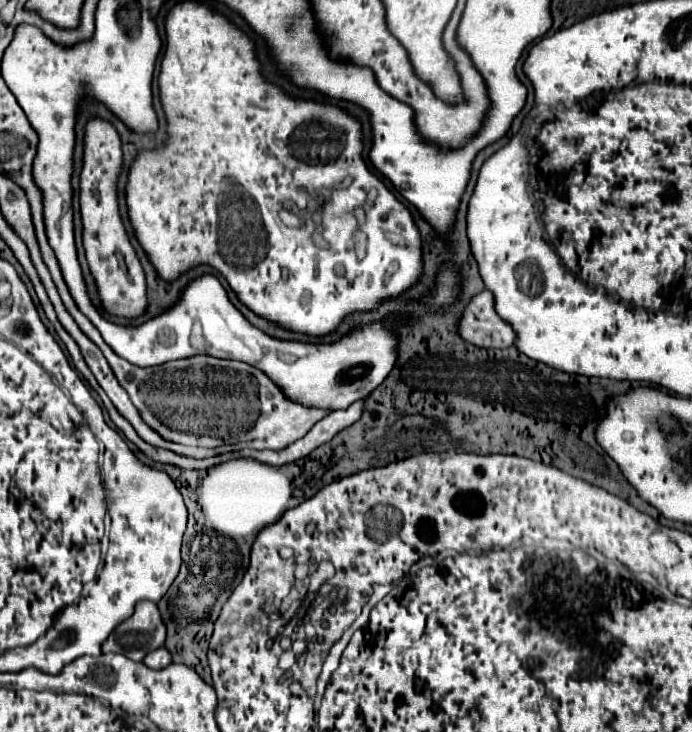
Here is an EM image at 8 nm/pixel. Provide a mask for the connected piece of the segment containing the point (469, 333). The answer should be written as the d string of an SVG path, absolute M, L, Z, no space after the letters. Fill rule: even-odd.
M482 291L470 299L458 321L458 335L476 347L506 349L514 345L514 331L494 311L494 295Z

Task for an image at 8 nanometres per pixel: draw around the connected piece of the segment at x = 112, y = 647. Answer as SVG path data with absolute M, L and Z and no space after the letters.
M140 601L134 613L122 621L102 645L102 653L120 653L132 661L142 661L146 653L164 645L166 627L152 601Z

